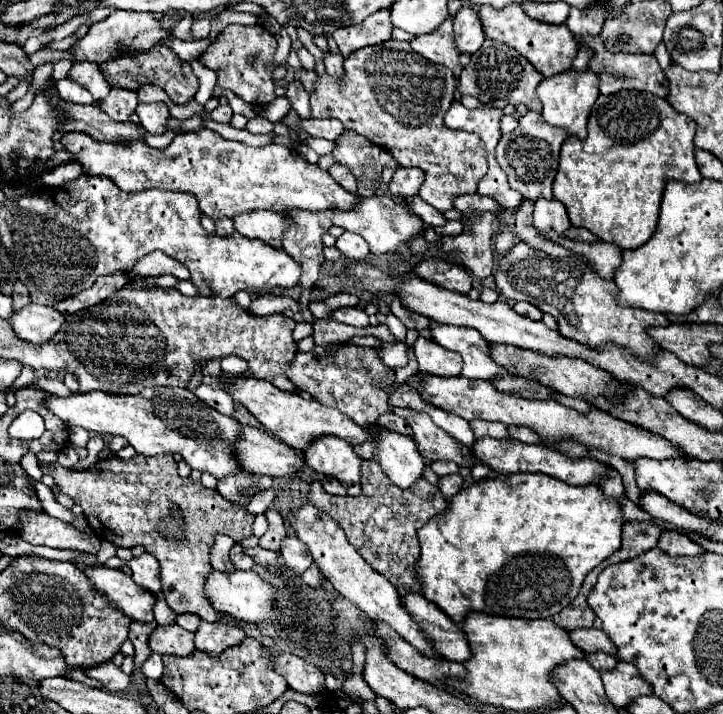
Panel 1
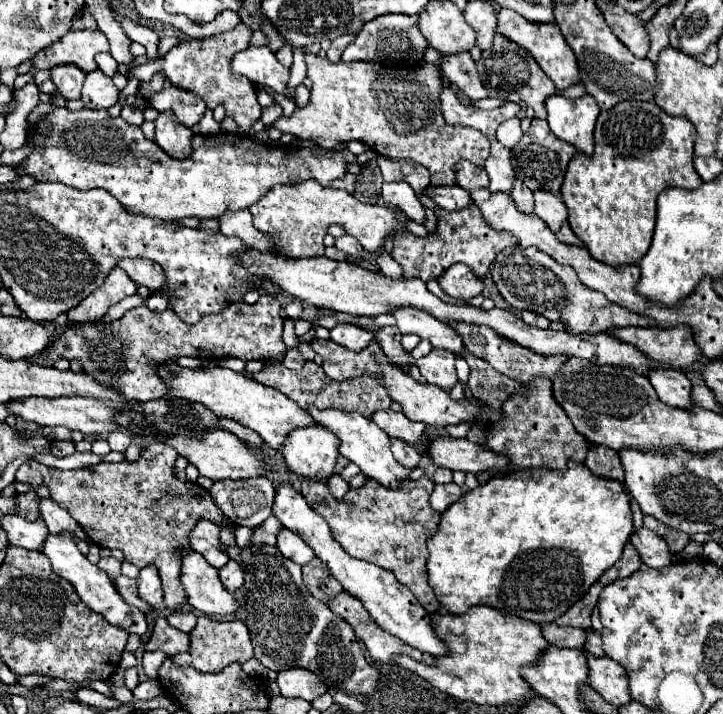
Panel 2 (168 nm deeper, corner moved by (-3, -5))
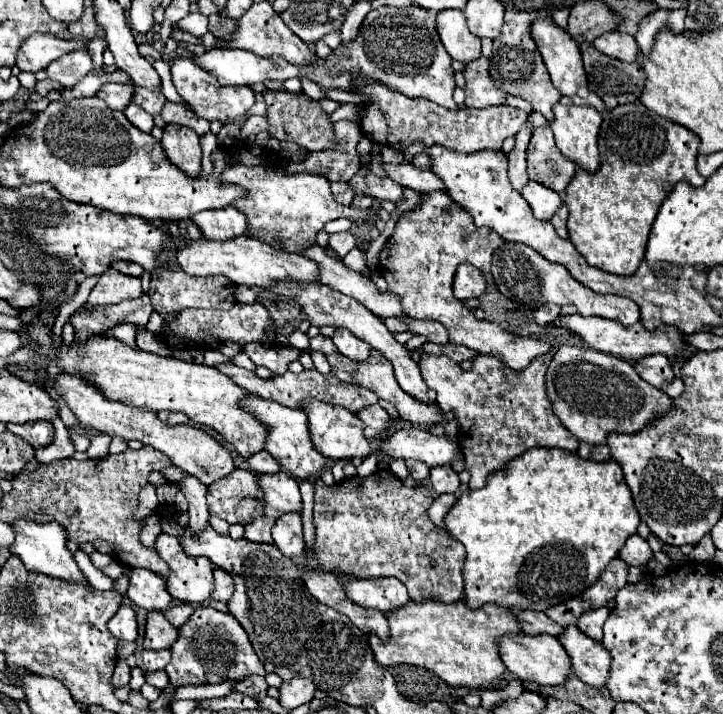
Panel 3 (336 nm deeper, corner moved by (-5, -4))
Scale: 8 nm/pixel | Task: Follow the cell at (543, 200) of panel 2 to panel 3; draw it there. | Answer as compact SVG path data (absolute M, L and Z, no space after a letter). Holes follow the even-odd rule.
M528 182L522 190L522 196L530 204L530 208L538 220L552 220L554 212L558 212L558 208L562 206L560 194L556 194L554 190L546 188L538 182Z

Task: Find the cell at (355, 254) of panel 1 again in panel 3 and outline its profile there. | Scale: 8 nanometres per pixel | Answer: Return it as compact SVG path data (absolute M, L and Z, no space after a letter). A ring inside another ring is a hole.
M352 232L330 234L330 248L332 248L340 258L344 258L354 246L356 246L356 238L352 236Z

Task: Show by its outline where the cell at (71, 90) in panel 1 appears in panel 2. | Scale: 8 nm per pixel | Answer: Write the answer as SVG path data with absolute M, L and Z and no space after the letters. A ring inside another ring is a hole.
M72 63L56 65L50 75L52 83L56 85L56 89L60 91L60 95L64 99L80 99L80 89L82 89L84 77L86 77L86 73Z

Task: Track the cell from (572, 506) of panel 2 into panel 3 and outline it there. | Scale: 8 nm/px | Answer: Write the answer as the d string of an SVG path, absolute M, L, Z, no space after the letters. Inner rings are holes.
M534 448L524 452L522 456L518 456L516 460L512 460L508 464L508 468L504 468L502 472L494 472L492 476L488 476L488 482L482 490L468 490L464 492L456 504L452 506L452 510L446 514L444 518L446 524L446 532L450 534L452 540L458 540L464 544L466 548L466 560L464 560L464 568L462 568L462 576L464 576L464 602L476 610L486 602L510 608L510 610L538 610L544 612L546 608L552 608L556 604L562 604L574 596L580 596L586 588L590 588L598 576L602 574L602 570L606 570L606 566L610 564L610 560L614 560L622 548L622 544L628 540L628 536L632 536L640 524L640 516L634 508L634 500L632 494L626 486L622 468L618 462L608 460L608 462L592 462L592 460L582 460L576 452L568 452L568 450L560 450L560 448Z

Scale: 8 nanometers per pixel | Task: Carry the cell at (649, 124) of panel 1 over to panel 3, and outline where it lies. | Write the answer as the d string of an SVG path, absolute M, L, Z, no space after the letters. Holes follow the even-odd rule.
M640 102L622 104L610 112L604 112L598 138L602 164L596 172L582 172L582 168L578 168L564 194L564 204L568 206L570 212L568 216L570 240L576 246L576 250L582 252L590 266L596 266L618 276L630 276L638 270L640 262L644 260L652 222L658 214L662 200L670 194L674 184L688 182L692 186L702 186L706 182L706 178L700 176L696 170L698 146L700 140L694 132L676 122L660 118Z

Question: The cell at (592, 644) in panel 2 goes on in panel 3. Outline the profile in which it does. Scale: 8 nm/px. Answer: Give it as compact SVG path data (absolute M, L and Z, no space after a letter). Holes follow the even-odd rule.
M598 608L598 610L592 610L592 612L586 612L580 616L578 620L578 628L590 636L592 640L596 642L602 642L602 624L606 622L608 618L608 608Z

